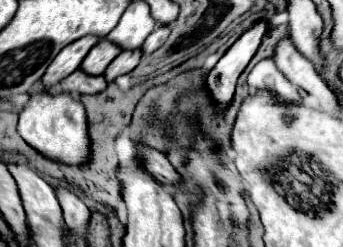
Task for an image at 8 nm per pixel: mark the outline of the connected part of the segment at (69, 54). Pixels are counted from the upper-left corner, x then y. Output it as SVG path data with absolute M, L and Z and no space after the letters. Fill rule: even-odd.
M86 35L86 37L80 37L76 41L72 41L68 47L64 47L56 59L48 65L44 77L42 77L42 83L44 87L52 89L60 83L60 79L68 77L68 73L72 73L72 69L78 69L84 55L88 55L88 51L100 41L100 37L96 35Z

